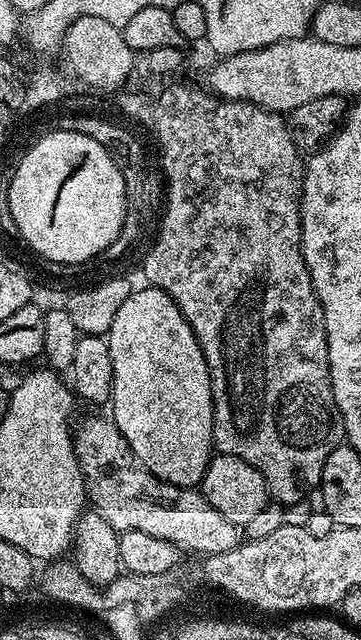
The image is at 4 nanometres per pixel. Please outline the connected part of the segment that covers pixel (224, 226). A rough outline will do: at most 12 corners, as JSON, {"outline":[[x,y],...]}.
{"outline":[[170,85],[141,268],[214,447],[298,505],[344,441],[283,114]]}

